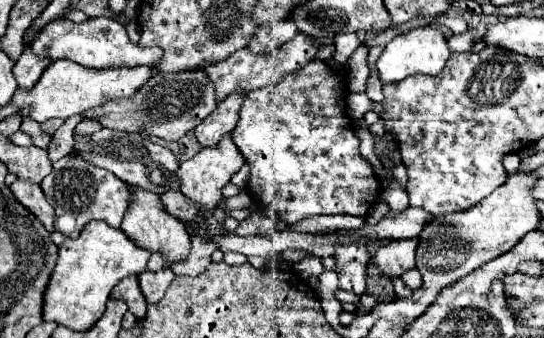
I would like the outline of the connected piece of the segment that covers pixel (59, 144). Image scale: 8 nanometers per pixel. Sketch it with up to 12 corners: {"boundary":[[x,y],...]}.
{"boundary":[[80,115],[66,119],[48,146],[52,163],[73,152]]}

